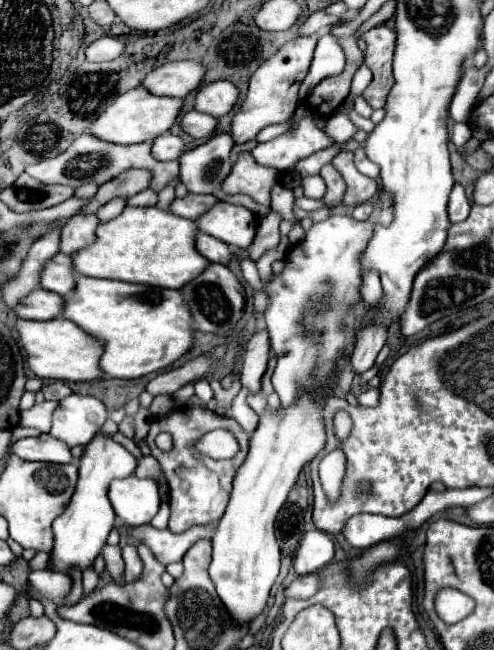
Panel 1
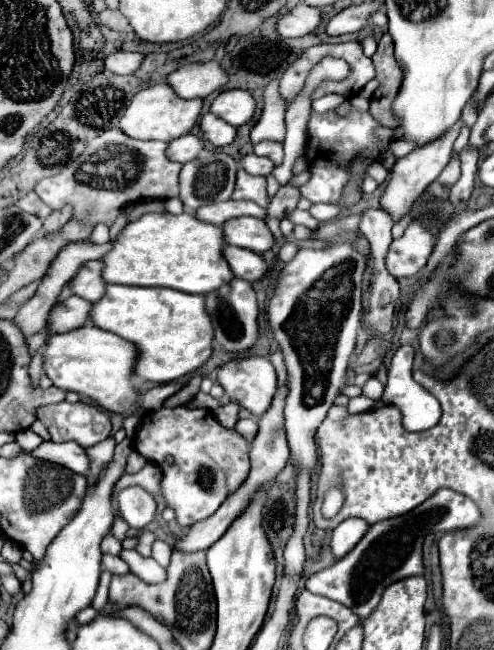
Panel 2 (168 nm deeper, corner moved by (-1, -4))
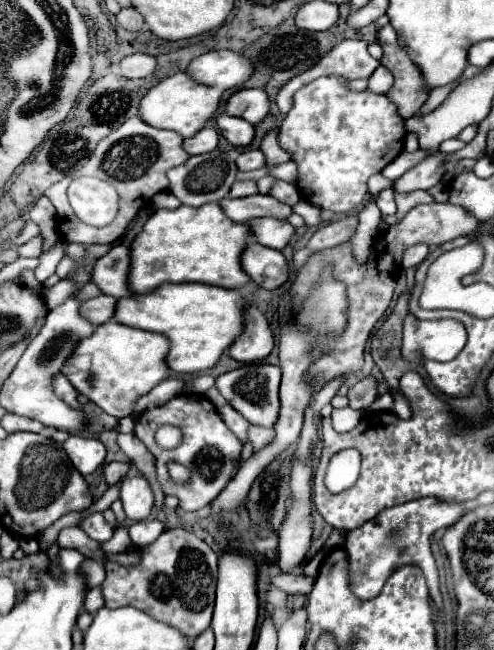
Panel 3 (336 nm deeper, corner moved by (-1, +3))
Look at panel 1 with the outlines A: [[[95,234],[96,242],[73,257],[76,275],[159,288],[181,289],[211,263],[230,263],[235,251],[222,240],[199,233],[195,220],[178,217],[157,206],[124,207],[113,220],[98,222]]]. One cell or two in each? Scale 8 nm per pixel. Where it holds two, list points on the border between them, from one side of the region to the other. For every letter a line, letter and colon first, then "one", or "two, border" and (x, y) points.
A: two, border (199, 233), (196, 236), (196, 249), (211, 262)

